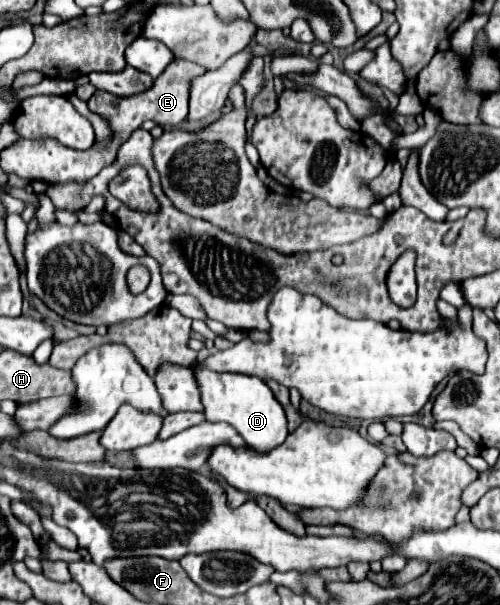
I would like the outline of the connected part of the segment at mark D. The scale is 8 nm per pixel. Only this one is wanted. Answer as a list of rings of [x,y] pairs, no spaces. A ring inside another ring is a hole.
[[[194,362],[192,366],[194,378],[200,390],[204,414],[208,422],[228,422],[236,428],[236,432],[246,440],[248,446],[256,446],[256,450],[268,452],[284,442],[288,436],[286,428],[286,416],[280,406],[280,402],[272,396],[272,390],[256,376],[244,376],[244,374],[228,374],[228,372],[214,372],[202,366],[200,362]]]

